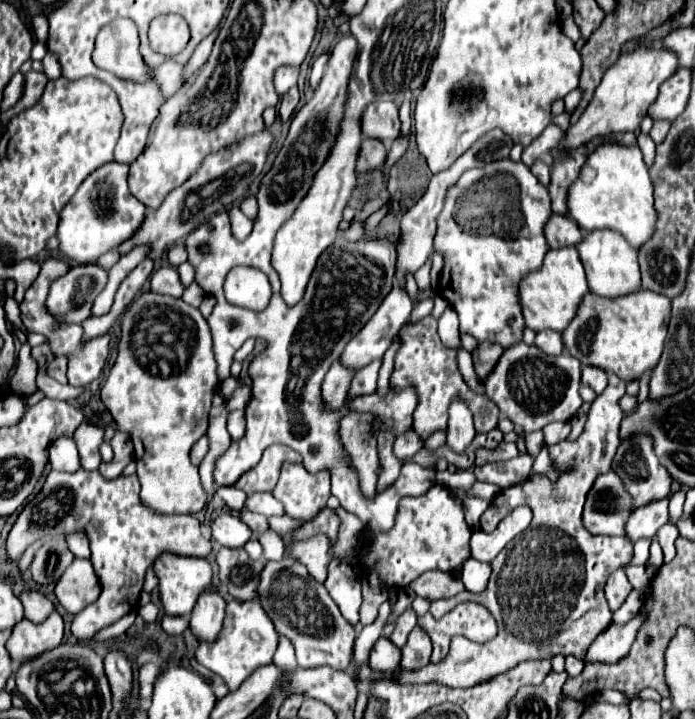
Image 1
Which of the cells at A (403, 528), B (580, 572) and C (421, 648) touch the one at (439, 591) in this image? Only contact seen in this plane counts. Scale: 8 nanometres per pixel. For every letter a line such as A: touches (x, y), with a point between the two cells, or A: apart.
A: touches (434, 569)
B: touches (447, 598)
C: apart

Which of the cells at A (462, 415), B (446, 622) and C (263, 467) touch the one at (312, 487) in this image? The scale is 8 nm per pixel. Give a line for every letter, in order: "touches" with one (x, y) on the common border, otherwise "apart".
A: apart
B: apart
C: touches (280, 472)

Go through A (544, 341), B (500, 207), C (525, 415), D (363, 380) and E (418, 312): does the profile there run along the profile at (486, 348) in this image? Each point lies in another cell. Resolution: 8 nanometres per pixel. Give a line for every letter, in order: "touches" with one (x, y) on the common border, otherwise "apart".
A: apart
B: touches (494, 341)
C: touches (494, 366)
D: apart
E: apart

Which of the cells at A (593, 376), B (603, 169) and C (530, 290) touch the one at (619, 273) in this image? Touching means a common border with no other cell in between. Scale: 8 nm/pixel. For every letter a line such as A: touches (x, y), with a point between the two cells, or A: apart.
A: apart
B: touches (617, 232)
C: touches (583, 268)

